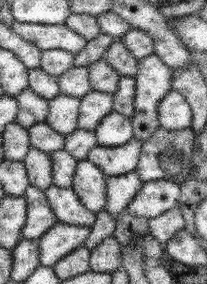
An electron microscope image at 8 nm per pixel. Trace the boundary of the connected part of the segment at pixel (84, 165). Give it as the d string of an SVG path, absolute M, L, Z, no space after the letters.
M77 160L71 188L81 204L90 212L96 213L104 207L104 181L104 175L90 161Z

